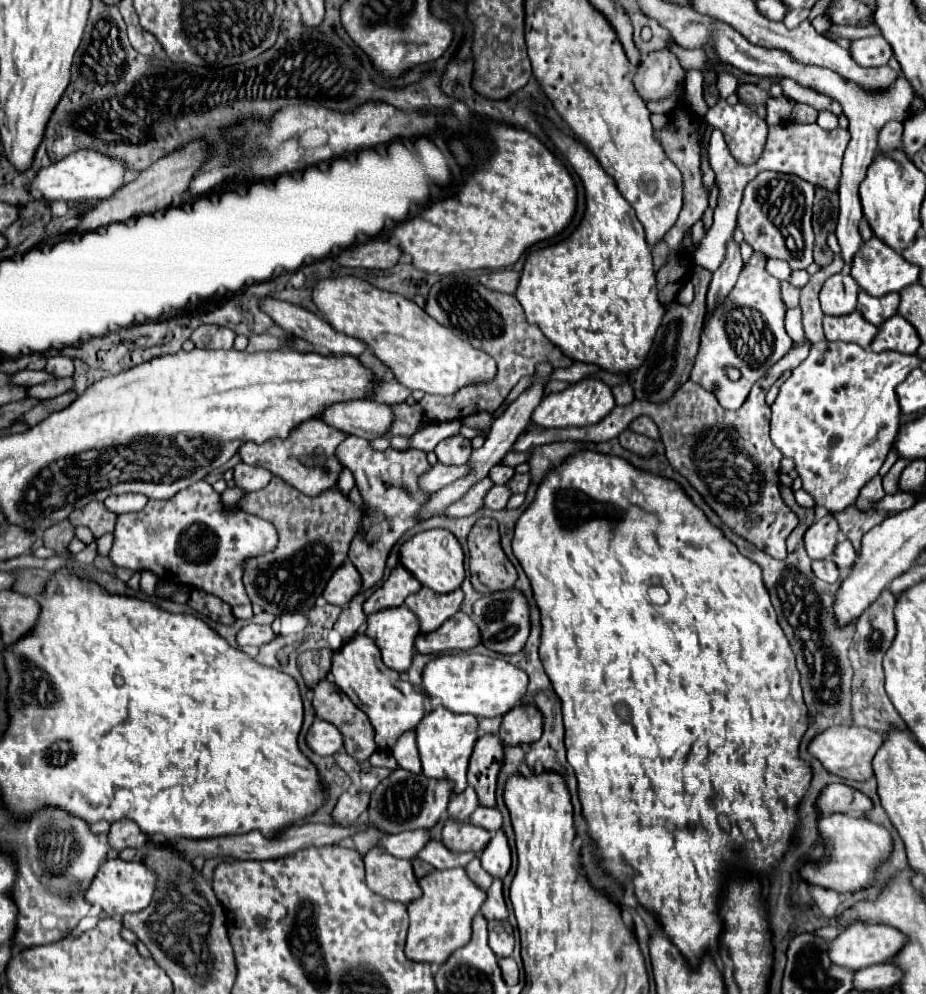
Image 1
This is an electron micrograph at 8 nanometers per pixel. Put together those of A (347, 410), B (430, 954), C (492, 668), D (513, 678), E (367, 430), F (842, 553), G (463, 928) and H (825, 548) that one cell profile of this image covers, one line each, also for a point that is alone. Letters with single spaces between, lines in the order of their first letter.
A E
B G
C D
F
H

